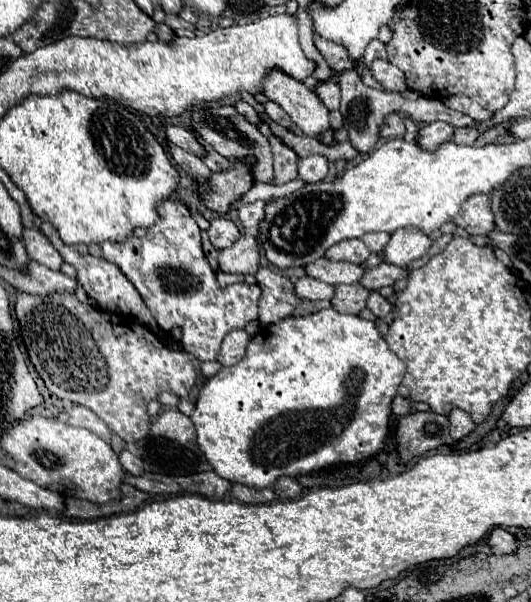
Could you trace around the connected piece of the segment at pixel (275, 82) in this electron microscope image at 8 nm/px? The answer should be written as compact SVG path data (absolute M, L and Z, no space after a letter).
M273 68L265 74L263 94L277 102L307 136L317 136L321 130L329 128L329 110L317 94L305 88L303 82L289 78L283 70Z

